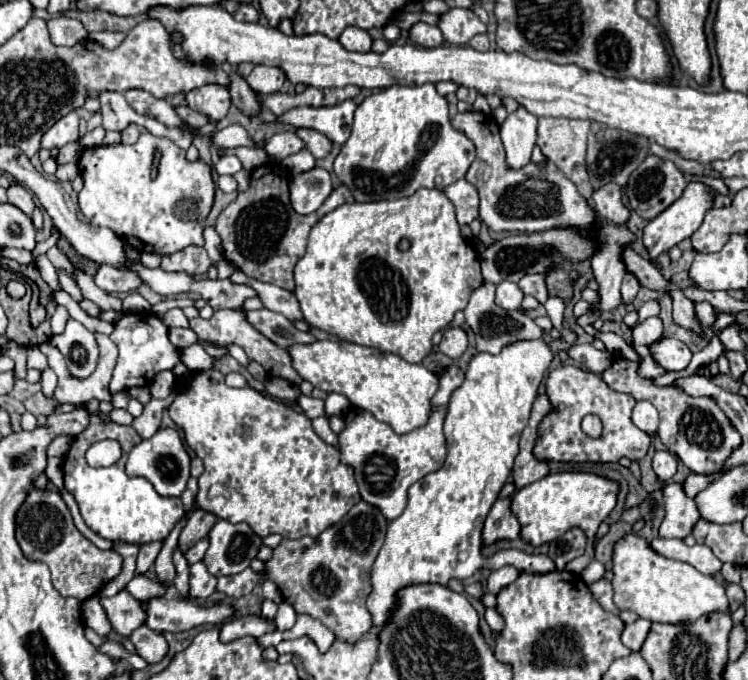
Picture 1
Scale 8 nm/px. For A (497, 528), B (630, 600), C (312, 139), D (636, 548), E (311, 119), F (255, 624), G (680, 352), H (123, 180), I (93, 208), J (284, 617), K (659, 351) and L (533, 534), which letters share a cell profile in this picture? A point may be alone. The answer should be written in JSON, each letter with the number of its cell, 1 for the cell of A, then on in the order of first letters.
{"A":1,"B":2,"C":3,"D":2,"E":4,"F":5,"G":6,"H":7,"I":7,"J":8,"K":6,"L":9}

